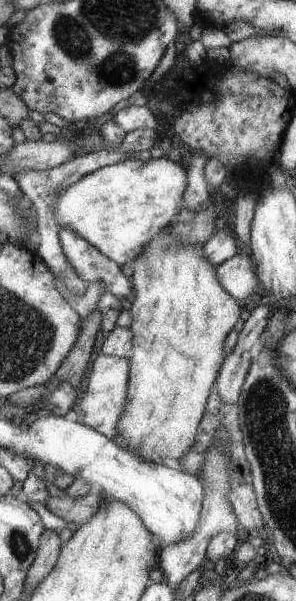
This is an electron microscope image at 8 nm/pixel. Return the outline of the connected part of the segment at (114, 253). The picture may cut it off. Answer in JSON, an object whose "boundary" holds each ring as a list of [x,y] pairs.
{"boundary":[[[166,156],[147,161],[119,161],[93,171],[60,191],[54,203],[55,214],[61,229],[73,229],[122,267],[179,219],[183,210],[180,200],[187,185],[186,169]]]}

